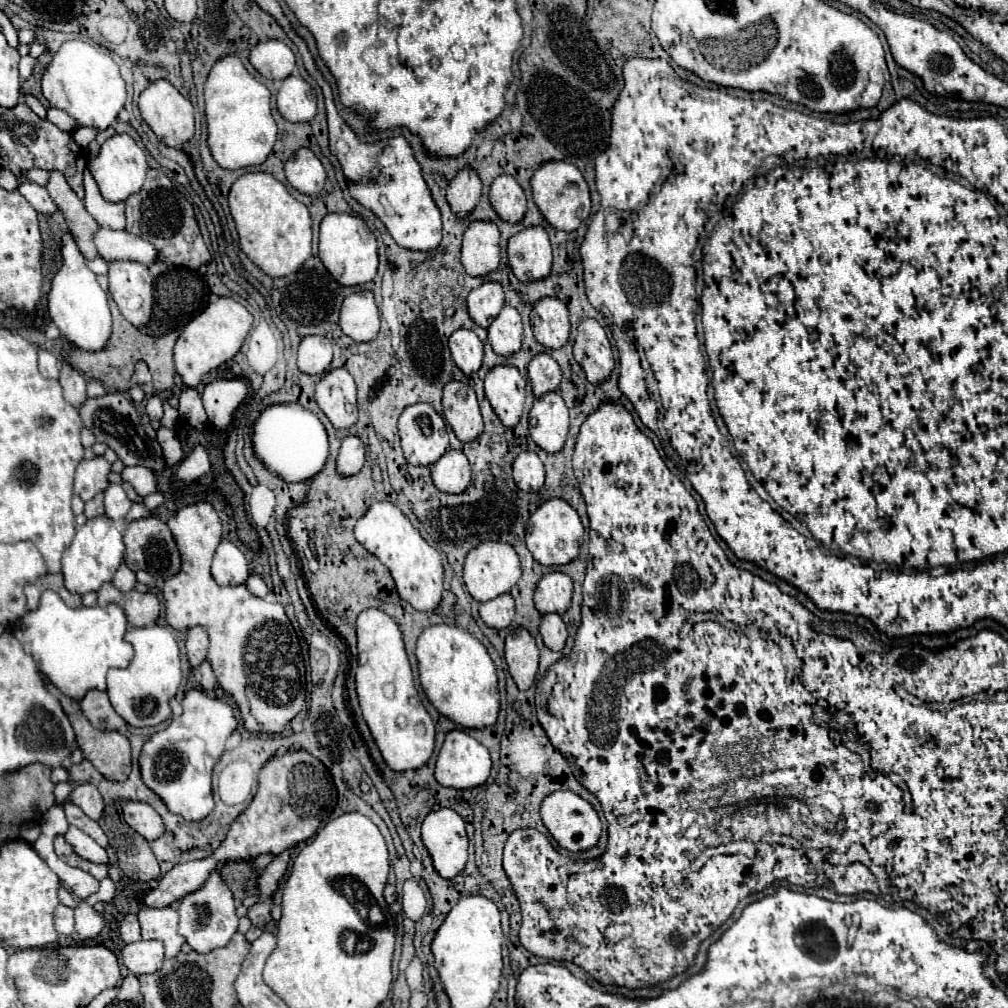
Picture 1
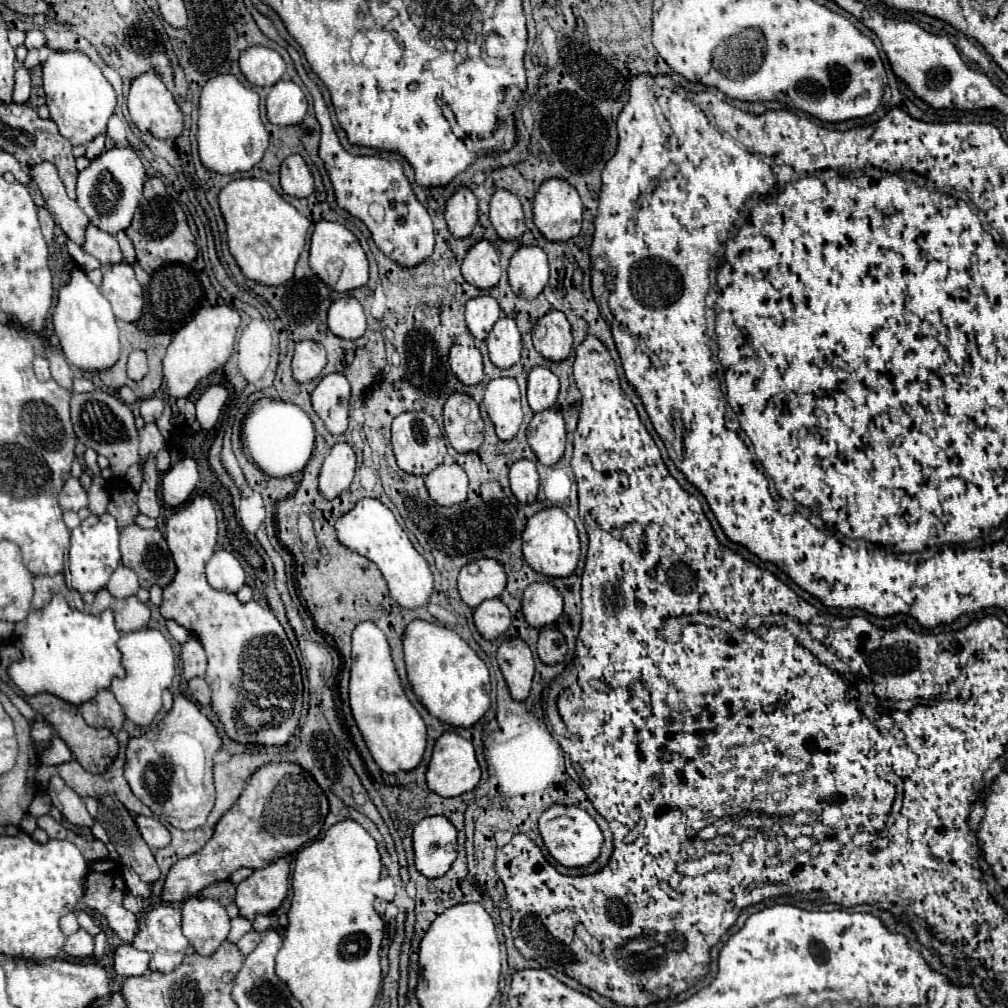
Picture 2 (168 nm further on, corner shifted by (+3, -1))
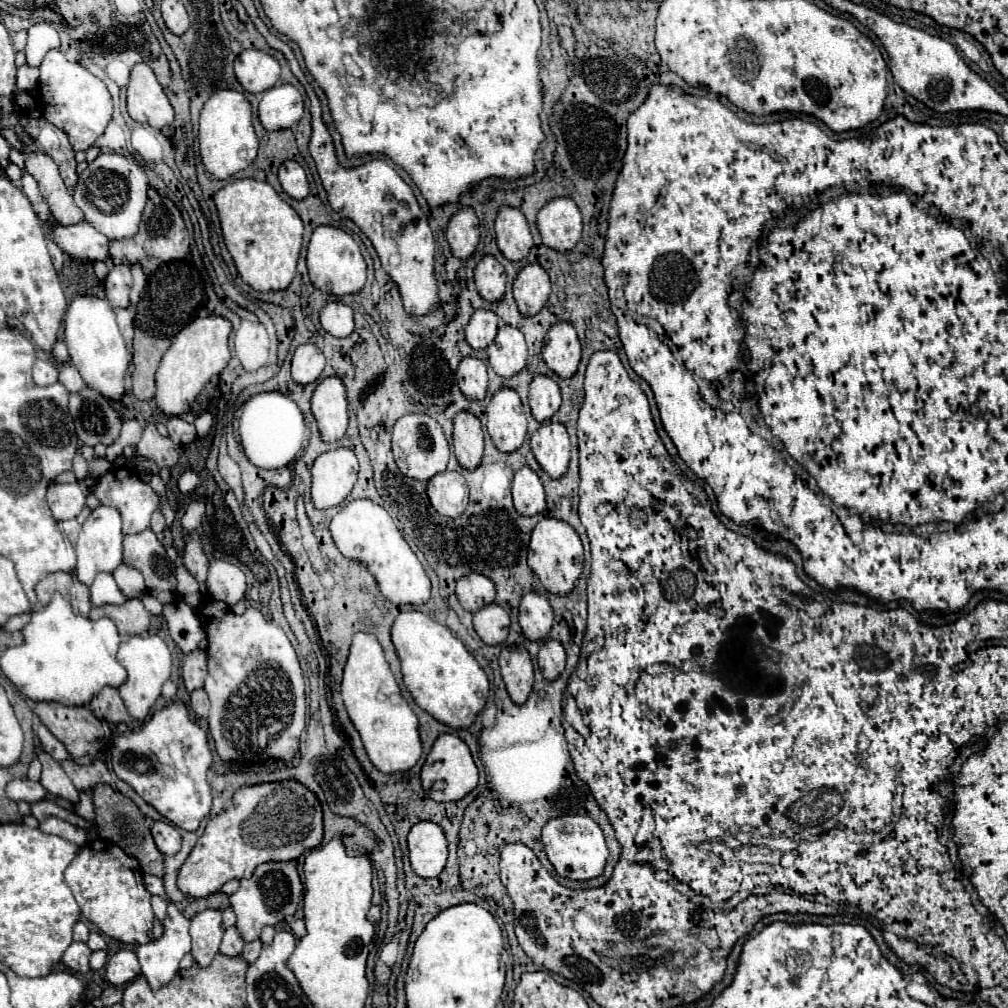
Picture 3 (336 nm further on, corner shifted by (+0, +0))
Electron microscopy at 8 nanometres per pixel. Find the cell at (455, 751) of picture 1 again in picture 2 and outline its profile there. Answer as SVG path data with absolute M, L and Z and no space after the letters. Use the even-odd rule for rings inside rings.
M444 732L436 740L432 760L428 764L428 772L426 772L428 788L444 798L454 798L454 796L460 796L464 792L474 790L476 784L480 782L480 778L482 778L482 770L476 760L476 752L474 752L472 742L468 742L466 738L462 738L456 732Z

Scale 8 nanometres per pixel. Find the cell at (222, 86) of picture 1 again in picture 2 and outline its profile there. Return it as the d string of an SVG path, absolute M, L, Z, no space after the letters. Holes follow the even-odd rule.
M218 74L204 84L200 94L198 152L206 168L218 174L246 172L262 160L268 140L270 136L260 118L260 96L256 90L244 86L234 74Z

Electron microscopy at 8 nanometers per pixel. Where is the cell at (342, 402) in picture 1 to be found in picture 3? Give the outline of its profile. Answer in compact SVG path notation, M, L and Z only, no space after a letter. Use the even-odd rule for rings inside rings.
M327 377L317 385L311 397L311 413L325 443L335 443L345 435L349 421L347 389L339 377Z

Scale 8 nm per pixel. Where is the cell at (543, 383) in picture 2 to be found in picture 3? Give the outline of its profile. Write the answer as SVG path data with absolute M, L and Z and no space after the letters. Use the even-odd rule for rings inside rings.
M545 375L535 377L529 387L529 407L535 421L547 423L559 409L559 405L561 405L559 385Z

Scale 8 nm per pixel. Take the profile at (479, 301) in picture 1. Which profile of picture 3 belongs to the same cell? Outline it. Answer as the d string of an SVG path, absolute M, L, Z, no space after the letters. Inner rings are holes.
M479 309L473 313L465 329L465 339L473 349L487 349L495 339L497 327L499 327L499 317L493 311Z

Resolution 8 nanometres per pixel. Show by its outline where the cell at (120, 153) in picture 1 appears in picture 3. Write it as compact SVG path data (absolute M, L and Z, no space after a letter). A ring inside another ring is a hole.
M101 153L79 175L75 187L75 205L85 213L85 221L109 239L125 239L137 233L147 201L147 175L141 165L119 153Z

